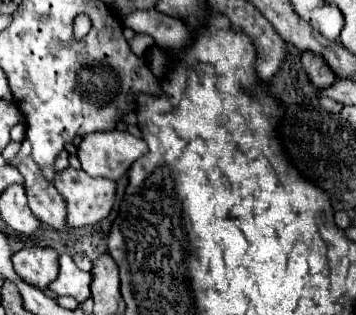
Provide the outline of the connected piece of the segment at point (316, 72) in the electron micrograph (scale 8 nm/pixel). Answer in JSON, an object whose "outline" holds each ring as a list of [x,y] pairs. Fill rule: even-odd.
{"outline":[[[312,52],[302,54],[302,68],[306,70],[308,80],[312,82],[314,88],[328,88],[330,84],[336,82],[336,76],[328,68],[328,64],[324,64],[324,60]]]}

